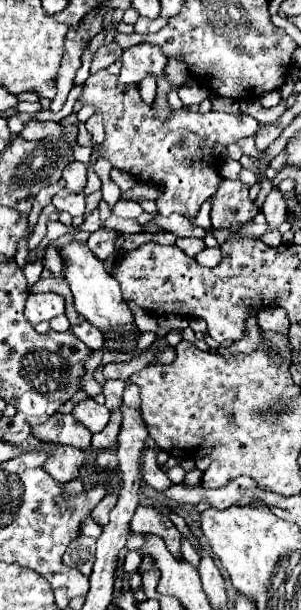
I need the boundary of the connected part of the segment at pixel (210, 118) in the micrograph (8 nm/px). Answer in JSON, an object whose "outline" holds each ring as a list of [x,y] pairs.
{"outline":[[[106,69],[88,77],[88,81],[84,83],[84,91],[78,97],[78,101],[82,101],[82,105],[94,107],[94,111],[102,115],[106,137],[100,143],[98,157],[108,159],[112,163],[112,167],[116,167],[120,171],[128,171],[138,181],[152,181],[152,183],[160,183],[164,187],[164,193],[156,201],[158,211],[162,215],[170,215],[174,211],[182,211],[182,215],[196,215],[200,205],[214,195],[214,191],[218,189],[218,183],[220,183],[220,175],[216,171],[214,157],[212,157],[212,147],[218,141],[224,143],[224,145],[236,143],[246,135],[252,137],[258,131],[258,121],[254,117],[246,115],[246,113],[230,115],[230,113],[210,111],[206,115],[200,115],[200,113],[190,113],[184,107],[180,111],[172,111],[172,119],[162,123],[152,115],[152,107],[148,107],[142,101],[140,91],[136,87],[118,85],[116,75],[110,75]]]}

